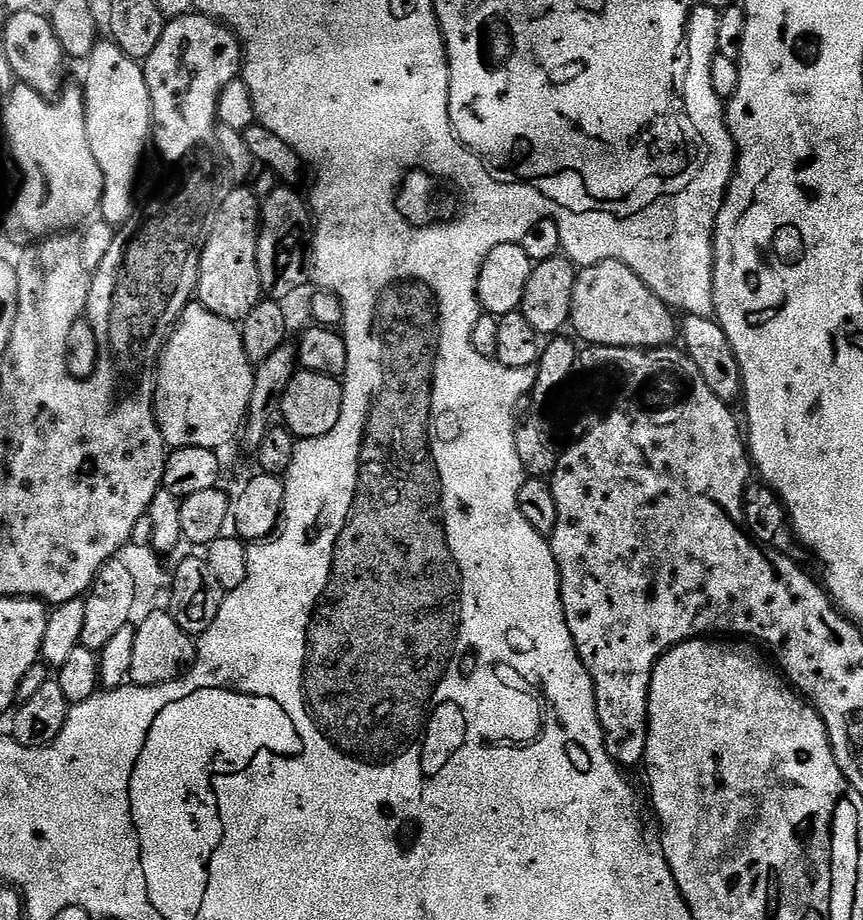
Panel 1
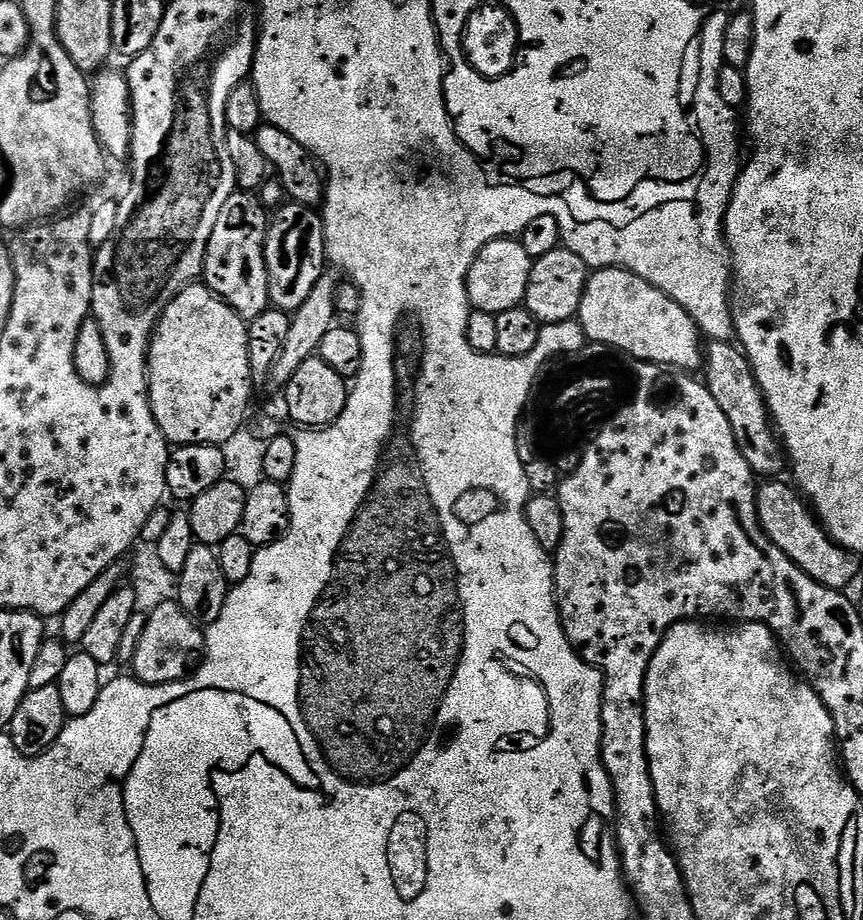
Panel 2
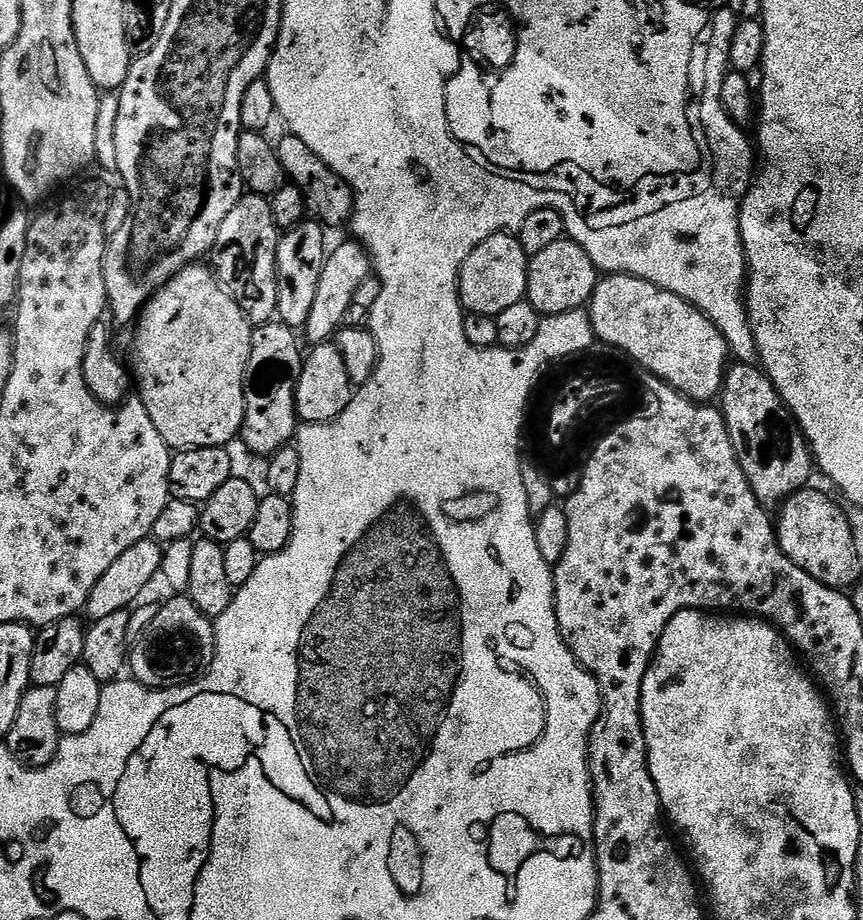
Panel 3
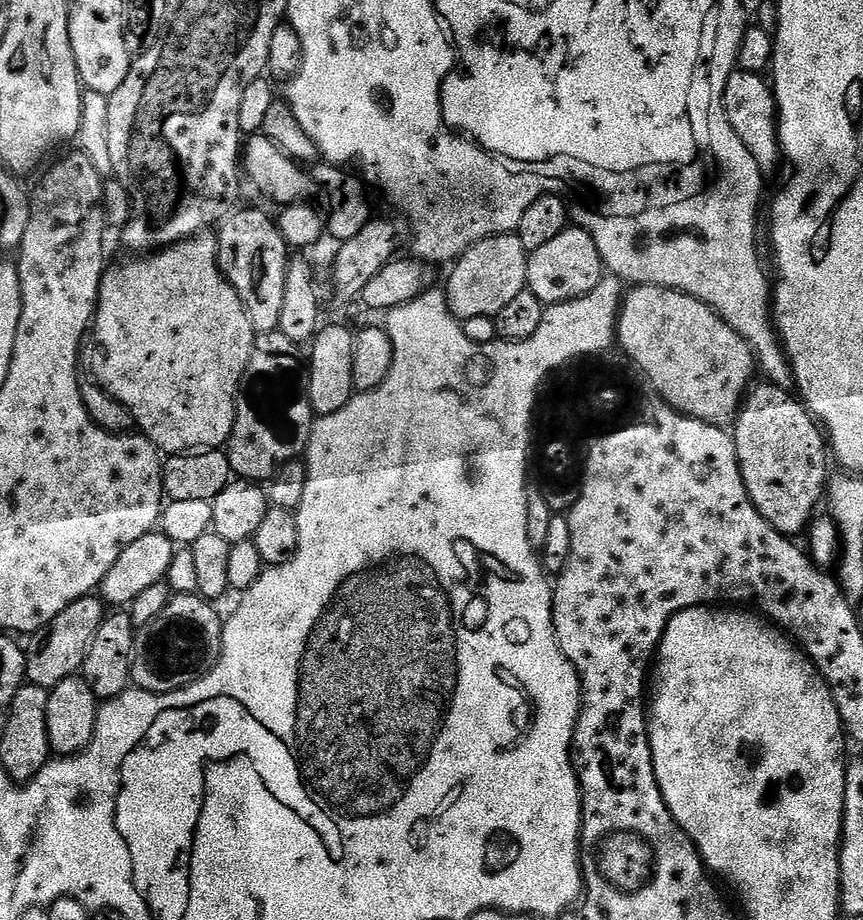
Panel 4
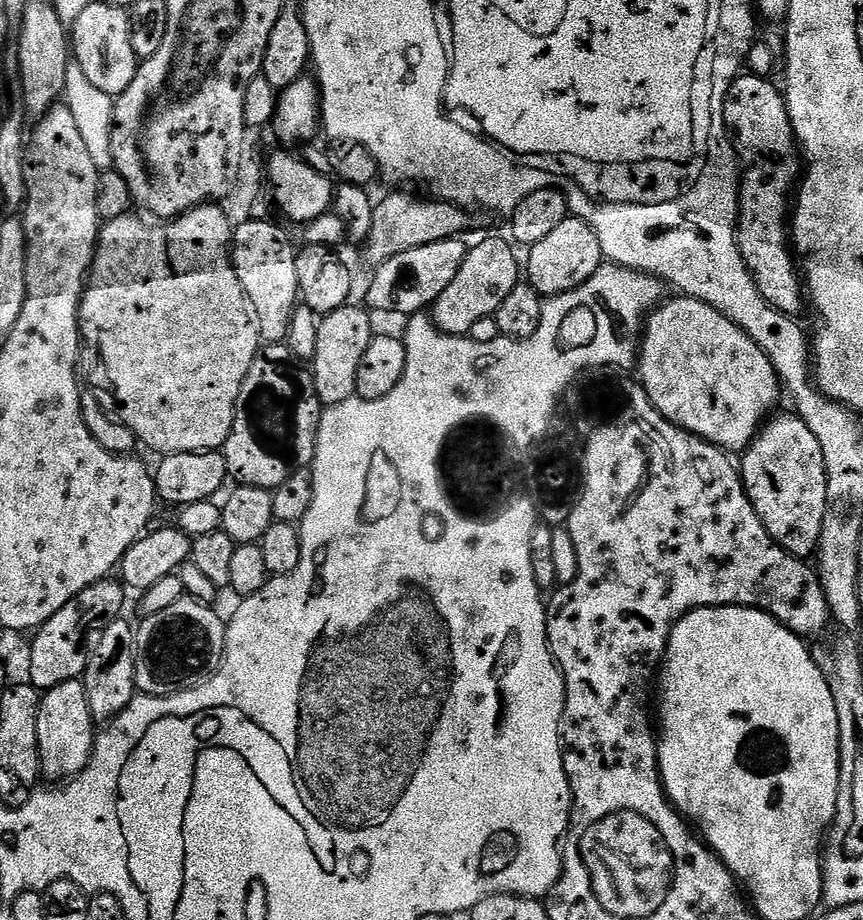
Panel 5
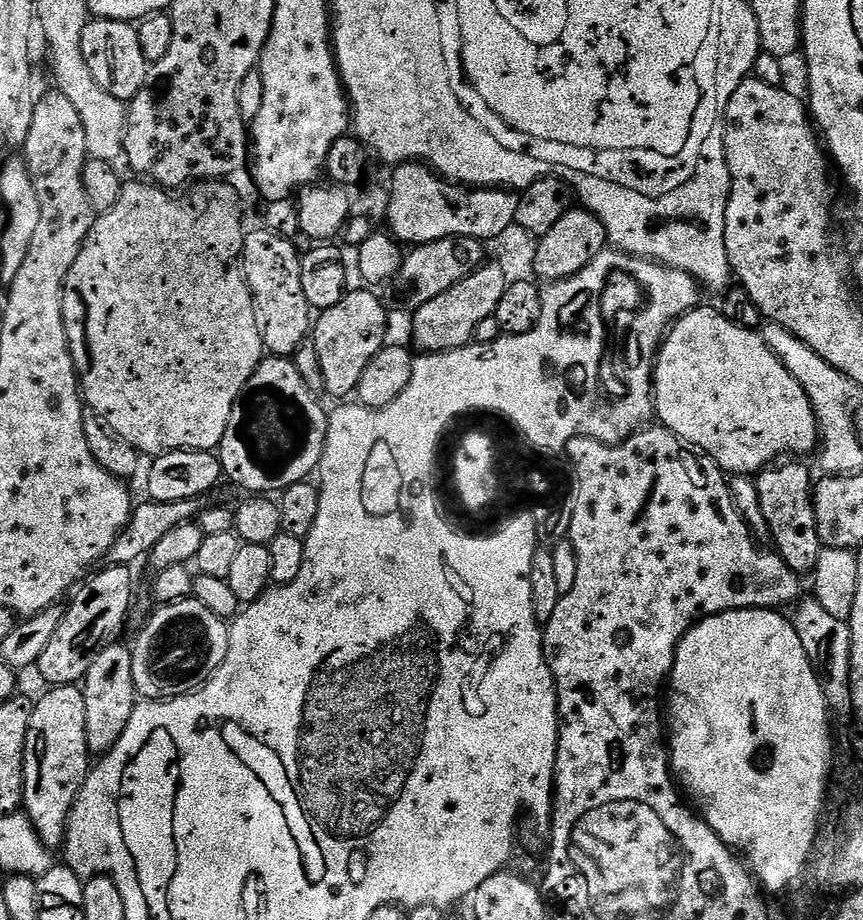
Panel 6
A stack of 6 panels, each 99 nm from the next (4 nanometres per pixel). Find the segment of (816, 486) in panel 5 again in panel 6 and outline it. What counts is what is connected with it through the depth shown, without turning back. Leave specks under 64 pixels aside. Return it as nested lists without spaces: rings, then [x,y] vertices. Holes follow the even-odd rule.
[[[777,462],[755,477],[758,502],[762,502],[762,518],[766,518],[768,535],[774,551],[784,559],[786,566],[798,574],[815,573],[822,551],[816,511],[812,508],[814,476],[808,473],[804,462]]]

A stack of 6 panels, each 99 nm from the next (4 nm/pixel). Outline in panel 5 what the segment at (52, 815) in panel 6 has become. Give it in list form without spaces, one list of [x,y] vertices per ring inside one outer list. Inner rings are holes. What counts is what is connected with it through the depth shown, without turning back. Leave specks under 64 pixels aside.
[[[83,679],[62,682],[47,689],[40,697],[38,710],[38,750],[40,751],[40,770],[45,781],[64,782],[78,776],[92,757],[92,745],[97,733],[92,732],[94,721],[90,706],[86,702]]]

